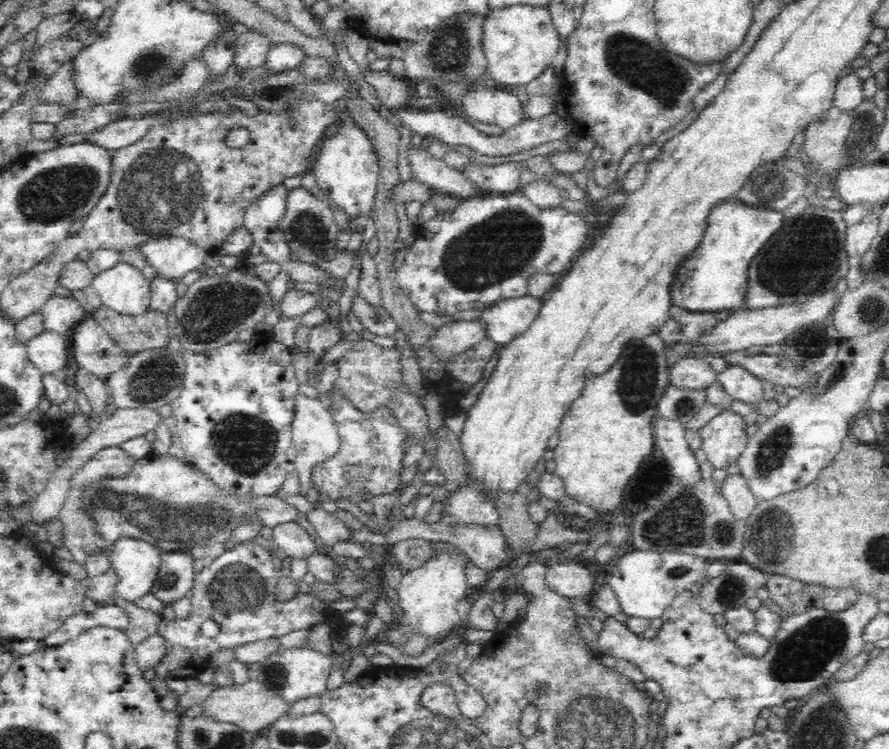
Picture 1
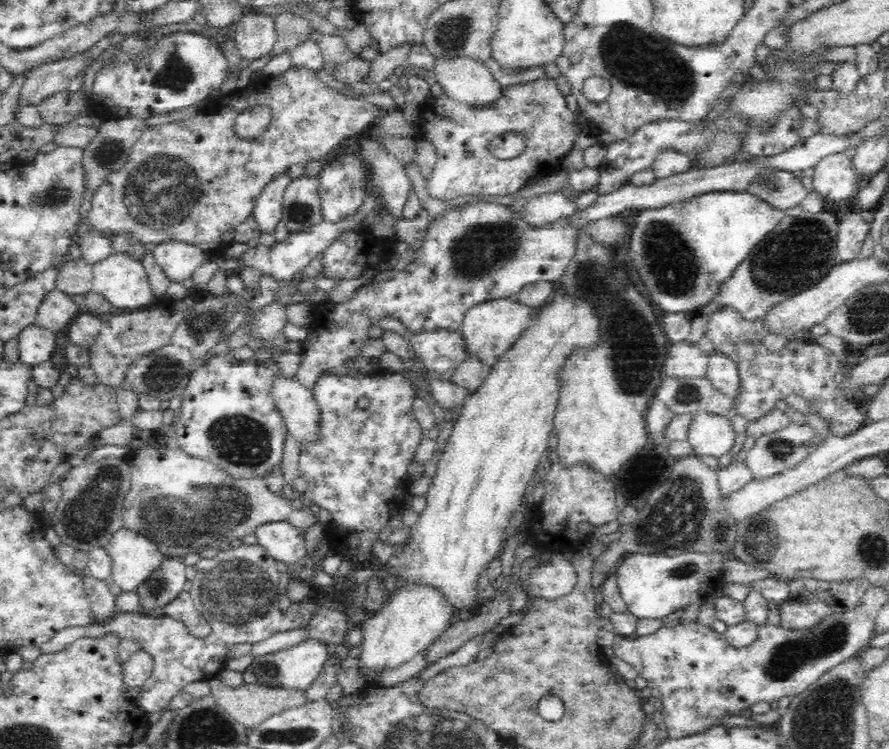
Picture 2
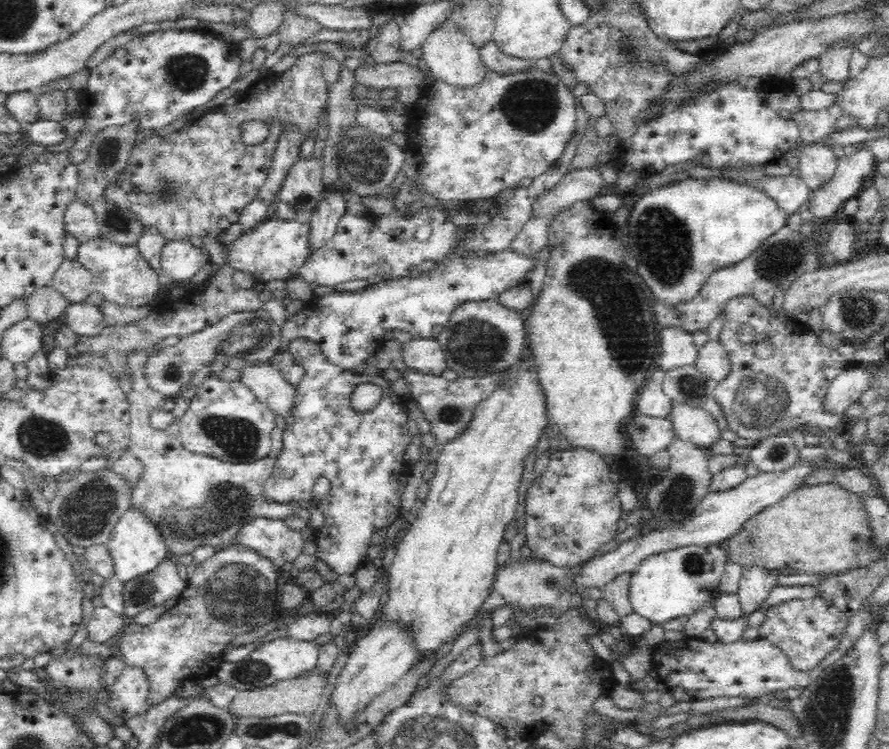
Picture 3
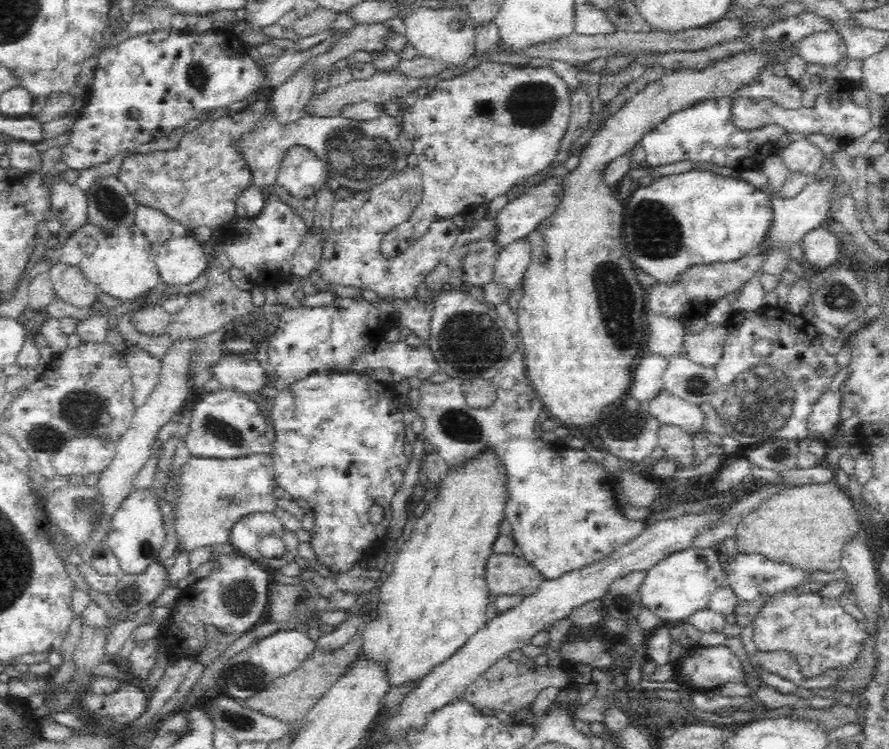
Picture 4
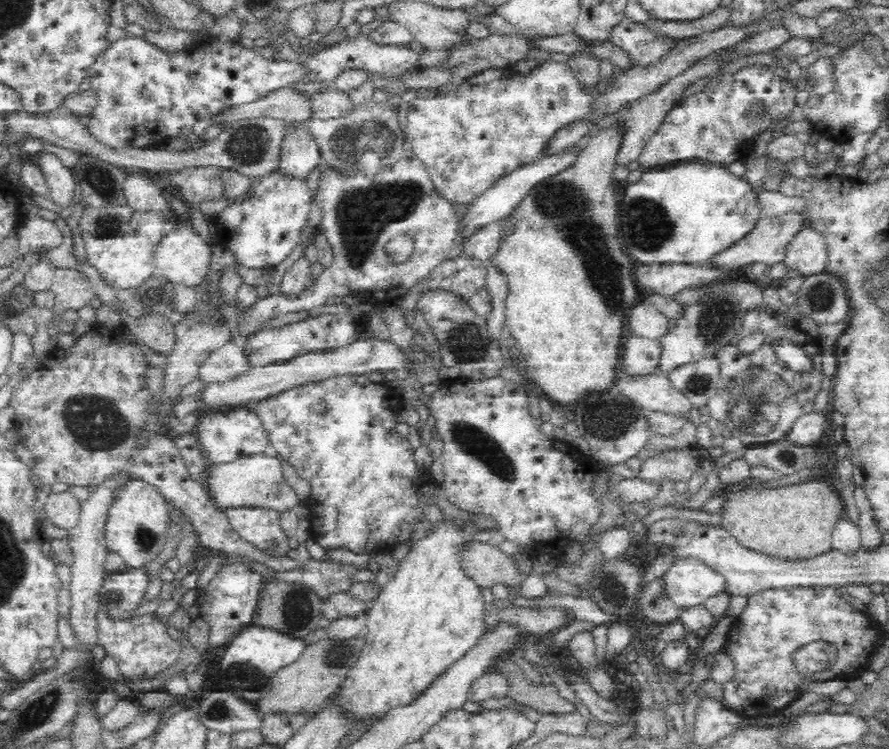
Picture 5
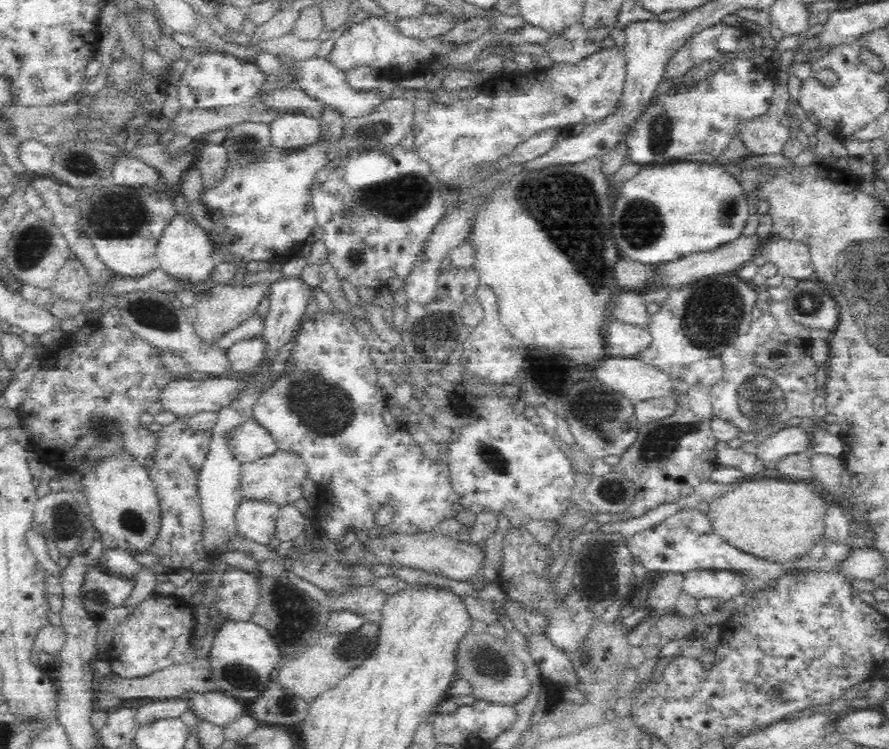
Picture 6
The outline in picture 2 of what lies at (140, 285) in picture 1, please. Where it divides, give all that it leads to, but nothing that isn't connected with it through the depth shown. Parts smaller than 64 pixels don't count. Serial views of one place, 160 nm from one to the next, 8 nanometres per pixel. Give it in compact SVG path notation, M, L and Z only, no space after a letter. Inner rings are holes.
M112 250L104 258L92 262L93 270L93 291L102 294L106 301L119 308L137 310L143 305L147 305L156 299L152 291L148 273L141 259L134 258L129 252Z

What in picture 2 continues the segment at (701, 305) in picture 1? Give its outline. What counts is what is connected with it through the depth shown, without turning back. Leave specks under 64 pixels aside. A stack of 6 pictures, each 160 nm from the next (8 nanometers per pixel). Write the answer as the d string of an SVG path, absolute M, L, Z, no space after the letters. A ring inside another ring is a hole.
M712 190L662 206L644 206L631 214L634 227L630 234L629 251L632 266L640 274L638 281L644 283L650 292L650 298L662 311L683 313L710 301L724 278L730 276L732 270L746 258L754 245L781 221L785 210L748 190Z

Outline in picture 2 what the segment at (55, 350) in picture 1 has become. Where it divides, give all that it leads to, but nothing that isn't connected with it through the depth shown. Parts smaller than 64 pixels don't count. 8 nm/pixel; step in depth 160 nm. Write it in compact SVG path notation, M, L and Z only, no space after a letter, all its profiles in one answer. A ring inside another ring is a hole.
M30 324L20 330L16 351L22 364L36 365L49 360L55 351L54 332L46 328Z

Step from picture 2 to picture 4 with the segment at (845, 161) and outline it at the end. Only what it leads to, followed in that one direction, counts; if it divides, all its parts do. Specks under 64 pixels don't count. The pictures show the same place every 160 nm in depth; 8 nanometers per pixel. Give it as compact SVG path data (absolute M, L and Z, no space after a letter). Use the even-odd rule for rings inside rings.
M806 137L792 140L784 148L777 148L777 153L789 170L801 170L810 175L824 160L823 152Z

